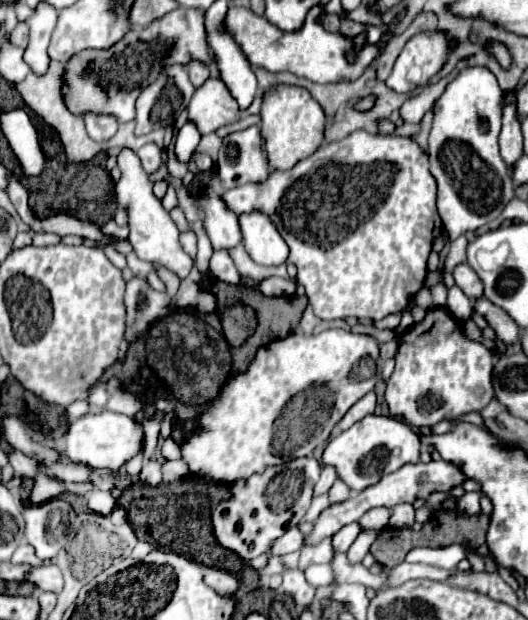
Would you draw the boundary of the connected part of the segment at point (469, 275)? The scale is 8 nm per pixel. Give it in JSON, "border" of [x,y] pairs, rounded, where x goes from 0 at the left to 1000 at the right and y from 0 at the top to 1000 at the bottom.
{"border":[[[873,426],[862,432],[858,448],[866,455],[866,461],[896,484],[903,487],[907,481],[915,481],[915,455],[907,452],[907,445],[896,439],[896,432],[888,432],[884,426]]]}

